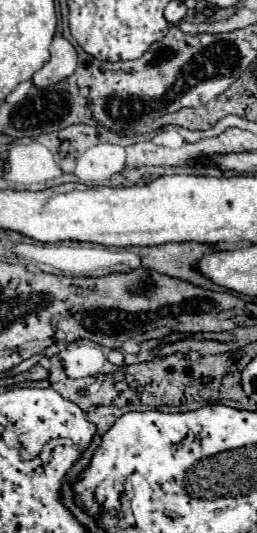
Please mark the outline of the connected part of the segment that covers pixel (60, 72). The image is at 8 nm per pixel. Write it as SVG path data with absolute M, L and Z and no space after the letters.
M56 35L50 45L50 61L34 73L34 85L36 87L48 87L54 85L66 77L70 77L76 69L76 49L70 41L66 41L62 35Z

